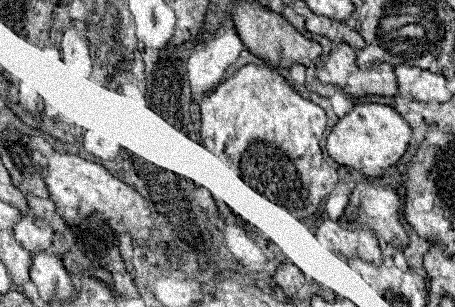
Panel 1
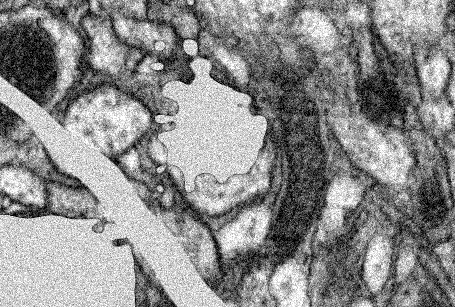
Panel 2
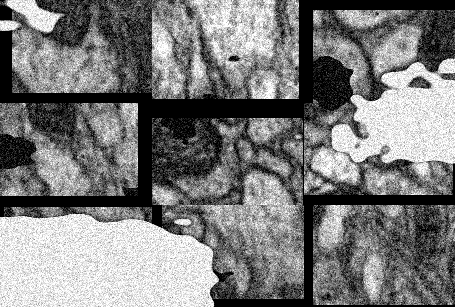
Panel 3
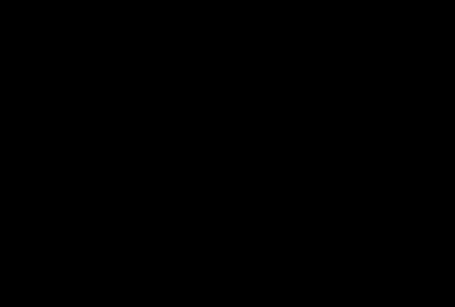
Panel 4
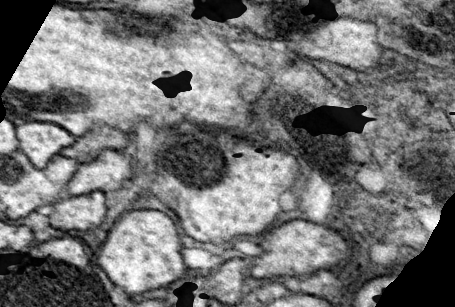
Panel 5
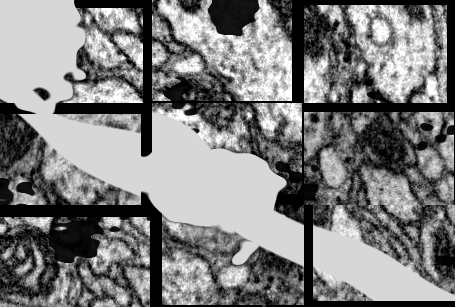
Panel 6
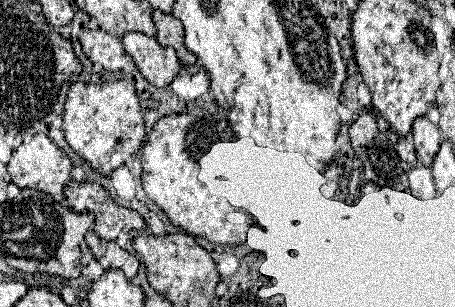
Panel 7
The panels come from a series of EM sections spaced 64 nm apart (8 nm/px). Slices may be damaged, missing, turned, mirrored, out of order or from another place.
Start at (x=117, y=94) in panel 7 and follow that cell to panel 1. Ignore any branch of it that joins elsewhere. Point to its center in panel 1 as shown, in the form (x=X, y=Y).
(x=372, y=137)

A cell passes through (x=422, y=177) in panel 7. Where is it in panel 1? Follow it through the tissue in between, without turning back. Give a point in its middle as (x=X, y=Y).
(x=34, y=236)

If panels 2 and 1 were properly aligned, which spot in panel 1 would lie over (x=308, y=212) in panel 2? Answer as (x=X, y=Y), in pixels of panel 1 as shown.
(x=156, y=87)

